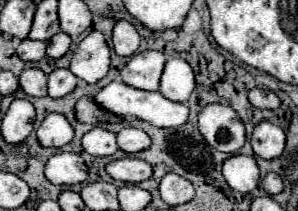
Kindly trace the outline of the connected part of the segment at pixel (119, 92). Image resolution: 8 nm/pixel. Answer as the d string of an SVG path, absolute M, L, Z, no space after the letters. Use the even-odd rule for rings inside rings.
M121 81L109 83L93 99L119 117L133 115L165 129L179 127L189 117L189 109L185 103L169 101L159 91L141 91Z

